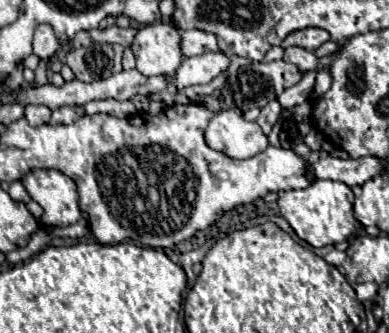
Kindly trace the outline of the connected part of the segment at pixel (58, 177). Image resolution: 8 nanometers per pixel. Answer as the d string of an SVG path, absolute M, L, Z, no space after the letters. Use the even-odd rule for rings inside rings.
M33 170L21 180L29 196L43 208L41 226L65 228L81 218L77 184L59 170Z

